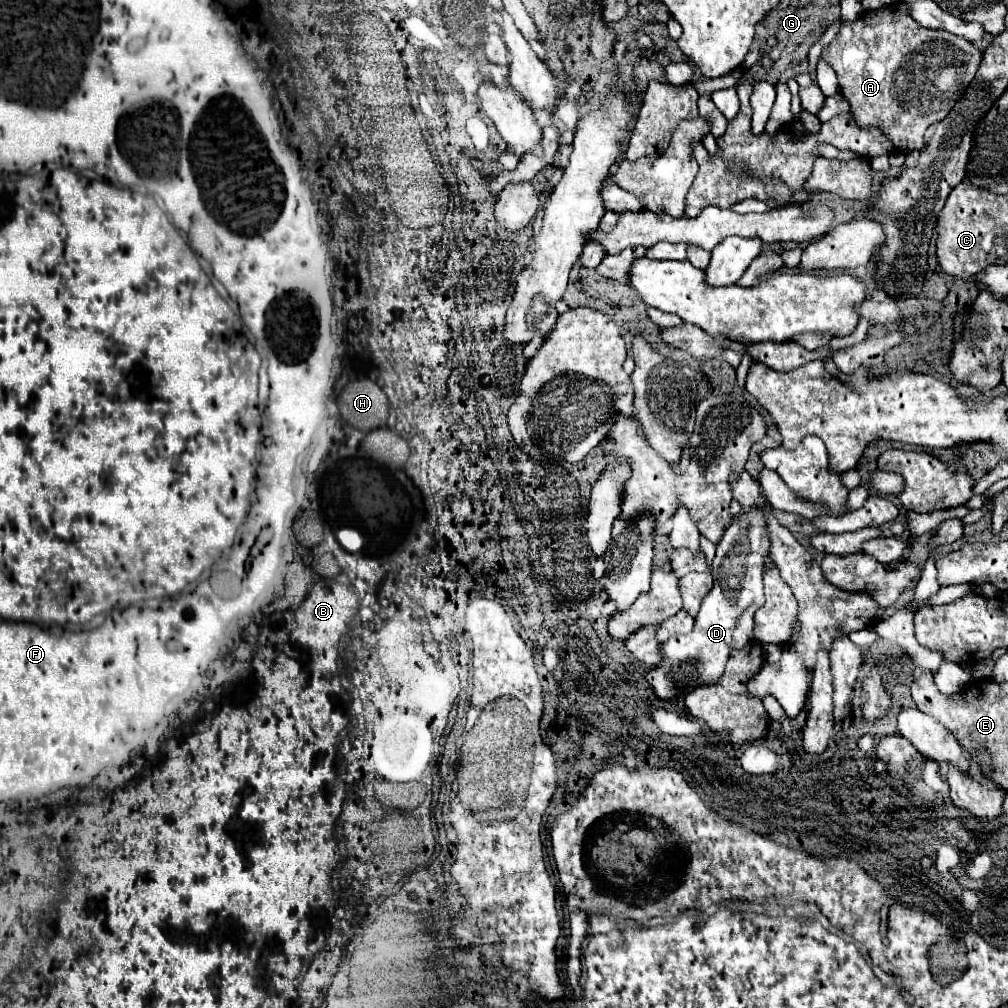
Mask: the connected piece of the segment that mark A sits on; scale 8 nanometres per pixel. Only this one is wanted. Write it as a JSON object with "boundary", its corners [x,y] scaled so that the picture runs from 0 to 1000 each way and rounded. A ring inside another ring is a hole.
{"boundary":[[[887,3],[877,9],[861,11],[851,21],[839,23],[833,27],[829,39],[821,45],[821,49],[815,53],[815,57],[825,64],[831,76],[833,92],[839,96],[839,100],[845,106],[845,112],[853,126],[871,126],[875,128],[889,144],[891,150],[901,152],[907,148],[915,148],[915,136],[917,130],[929,122],[935,120],[946,102],[956,94],[958,86],[966,78],[972,57],[970,49],[944,33],[931,31],[931,29],[919,29],[911,25],[899,3]]]}

